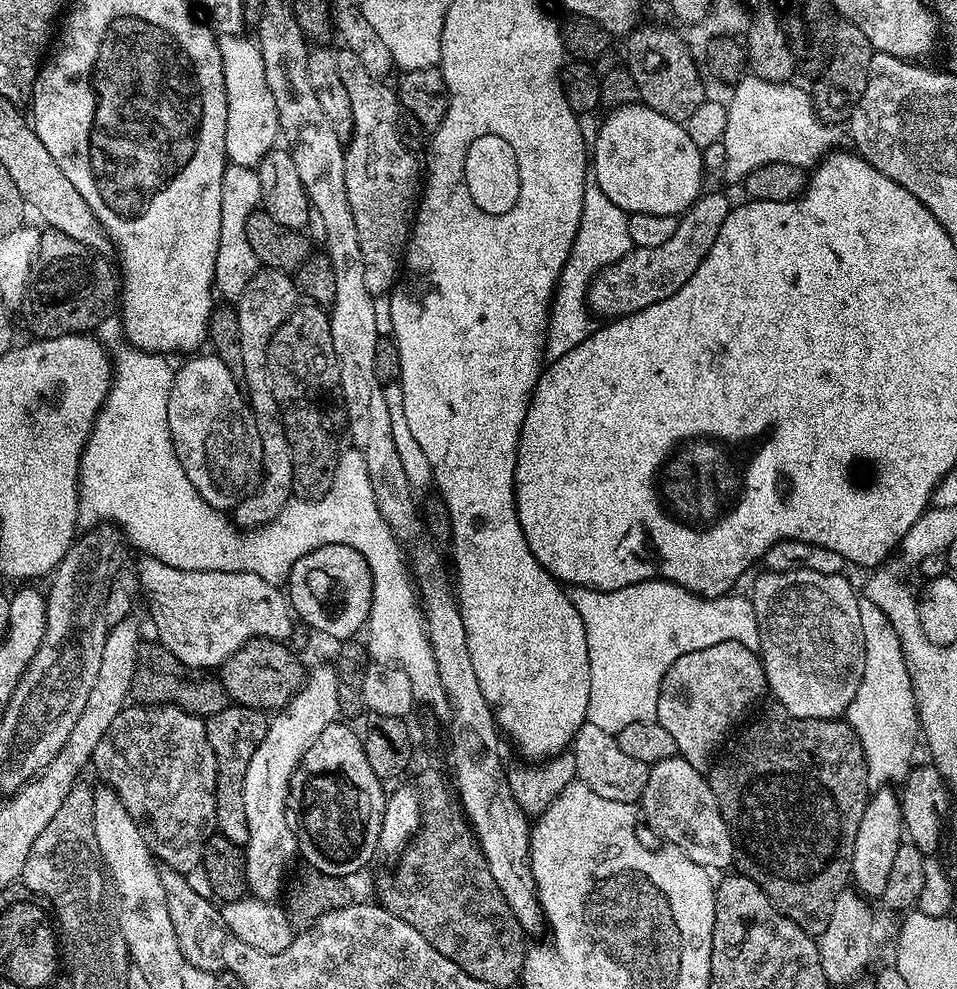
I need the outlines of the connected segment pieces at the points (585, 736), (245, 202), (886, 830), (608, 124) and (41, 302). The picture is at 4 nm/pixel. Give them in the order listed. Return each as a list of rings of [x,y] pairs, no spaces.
[[[586,722],[576,731],[576,737],[570,745],[570,755],[574,758],[579,783],[590,786],[594,794],[610,798],[610,802],[626,802],[631,805],[635,805],[643,796],[649,765],[638,762],[638,758],[630,758],[630,754],[623,752],[613,733]]]
[[[229,163],[222,174],[222,230],[218,238],[218,258],[214,266],[215,291],[219,295],[221,292],[229,302],[239,300],[258,271],[256,255],[254,250],[250,250],[250,238],[246,238],[246,222],[248,215],[260,207],[260,183],[256,168]]]
[[[880,786],[869,795],[868,805],[862,814],[862,823],[858,826],[858,838],[854,838],[851,879],[854,884],[856,880],[855,887],[865,897],[883,897],[886,882],[894,866],[894,858],[898,855],[898,850],[906,836],[900,796],[892,793],[890,789],[891,787],[888,786]]]
[[[643,102],[621,104],[598,124],[590,172],[594,182],[623,212],[666,214],[679,217],[702,195],[700,183],[706,178],[701,148],[690,138],[679,120],[666,118]]]
[[[48,228],[41,231],[36,267],[28,277],[28,289],[22,305],[24,324],[33,332],[33,337],[49,340],[59,336],[88,334],[99,329],[100,323],[113,315],[118,304],[118,276],[114,268],[112,273],[108,259],[107,255],[82,246],[82,242],[74,242],[74,238],[69,238],[58,230]]]

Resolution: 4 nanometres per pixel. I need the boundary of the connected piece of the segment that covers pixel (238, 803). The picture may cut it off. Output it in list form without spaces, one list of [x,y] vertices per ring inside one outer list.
[[[235,702],[204,720],[206,738],[216,755],[216,828],[219,835],[241,846],[247,845],[250,838],[250,826],[246,823],[246,801],[242,798],[246,786],[246,766],[252,757],[254,742],[266,738],[268,721],[269,717],[259,708],[243,708]]]

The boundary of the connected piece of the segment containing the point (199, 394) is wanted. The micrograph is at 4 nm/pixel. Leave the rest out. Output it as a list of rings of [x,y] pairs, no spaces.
[[[215,354],[200,355],[185,359],[188,361],[181,368],[175,369],[168,399],[168,433],[172,436],[178,462],[182,462],[182,470],[186,470],[186,478],[190,478],[194,490],[198,490],[198,494],[210,506],[232,510],[260,486],[264,475],[262,438],[258,434],[256,419],[248,407],[245,393],[241,385],[230,376],[225,363]]]

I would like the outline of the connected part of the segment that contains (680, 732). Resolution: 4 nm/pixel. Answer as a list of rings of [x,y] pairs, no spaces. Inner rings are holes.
[[[718,642],[718,646],[706,646],[706,650],[682,654],[666,670],[655,721],[666,726],[666,734],[674,738],[679,756],[690,762],[694,770],[707,773],[721,751],[725,732],[739,722],[740,715],[751,704],[766,696],[767,687],[764,661],[753,649],[738,642]]]

